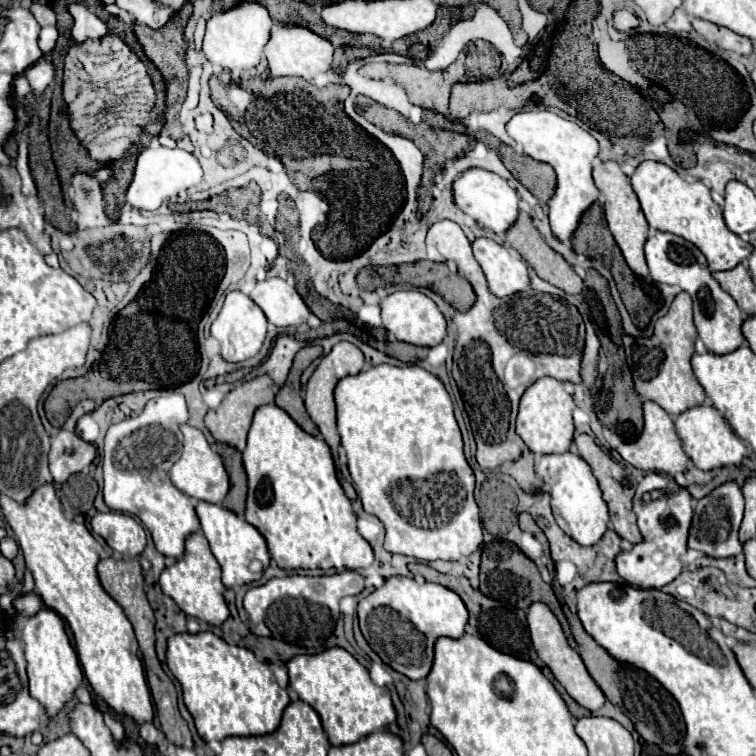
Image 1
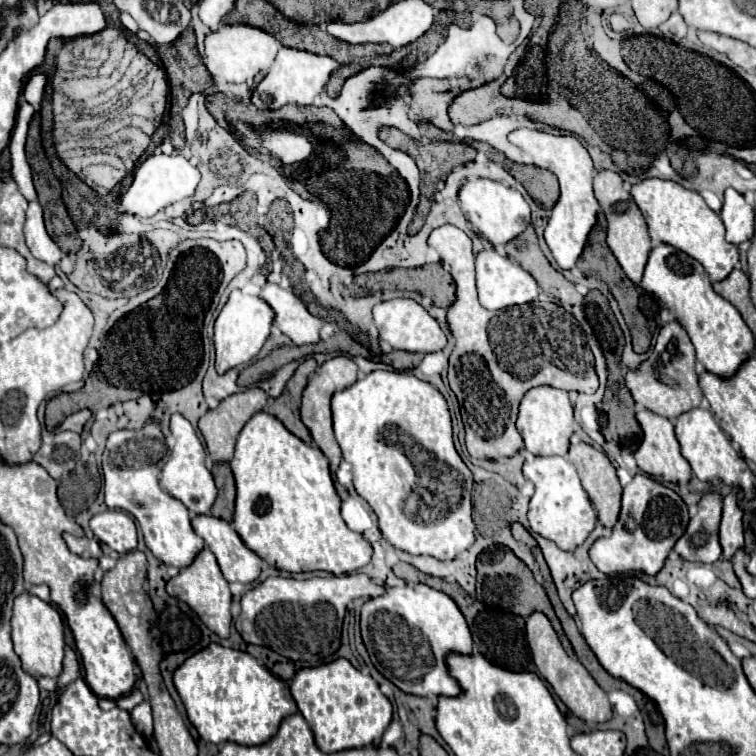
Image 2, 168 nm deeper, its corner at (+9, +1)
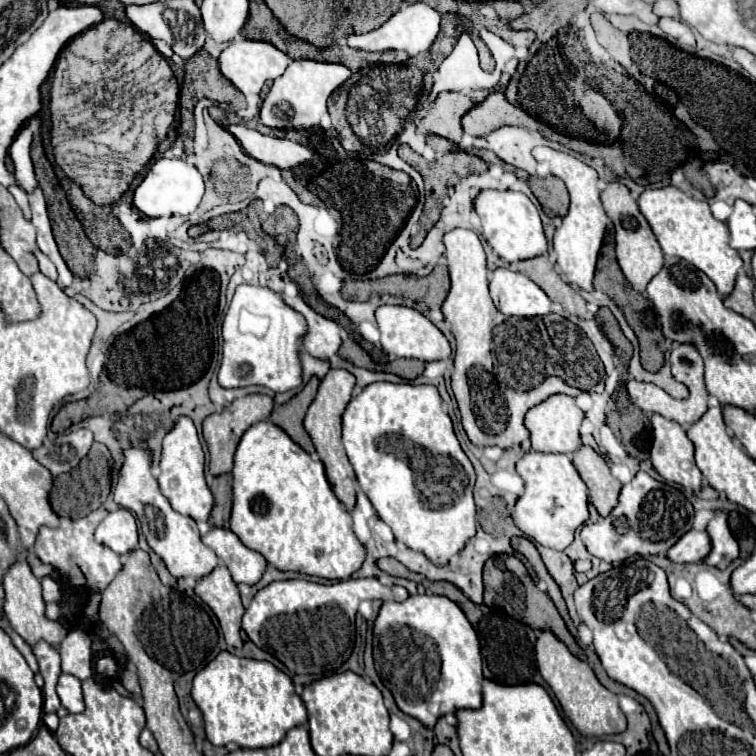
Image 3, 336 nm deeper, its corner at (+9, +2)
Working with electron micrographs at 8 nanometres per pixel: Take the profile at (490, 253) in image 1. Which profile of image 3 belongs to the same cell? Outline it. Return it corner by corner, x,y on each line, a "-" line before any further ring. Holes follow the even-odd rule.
495,269
489,289
495,307
507,317
543,317
551,313
551,299
523,273

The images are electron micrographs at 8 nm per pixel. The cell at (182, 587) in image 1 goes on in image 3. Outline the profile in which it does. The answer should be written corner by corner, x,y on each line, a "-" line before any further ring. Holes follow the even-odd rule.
219,565
213,569
211,575
197,581
195,593
211,607
211,611
217,615
225,641
231,647
241,649
241,617
243,617
243,603
239,595
239,587
235,589
235,581
231,579
231,573
227,567

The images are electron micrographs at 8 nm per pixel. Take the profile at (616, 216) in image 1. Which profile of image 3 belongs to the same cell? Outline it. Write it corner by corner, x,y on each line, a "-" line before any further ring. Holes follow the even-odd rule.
619,181
607,183
607,189
601,193
601,201
609,219
615,225
615,251
617,251
617,261
621,265
621,271
625,273
627,281
635,291
645,293
647,283
663,269
663,263
665,263
659,241
655,239
647,219
643,219
635,199
631,197
629,189
623,183

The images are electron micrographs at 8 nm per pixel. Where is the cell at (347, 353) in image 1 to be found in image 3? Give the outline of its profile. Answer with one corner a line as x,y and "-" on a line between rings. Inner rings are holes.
331,369
327,373
327,377
321,381
317,397
315,397
315,401
309,407
307,417
305,417
305,429
307,429
309,437
313,439
313,445
317,449
319,459
325,465
327,479
329,479
335,495
337,495
337,499
347,509
353,509
353,505
357,501
357,493
355,493
355,487
353,487
355,473
353,473
353,467
351,467
351,463
349,463
349,459
345,455
343,443
341,443
341,415
343,415
347,403
351,401
353,387
355,387
355,377
349,371
345,371
345,369

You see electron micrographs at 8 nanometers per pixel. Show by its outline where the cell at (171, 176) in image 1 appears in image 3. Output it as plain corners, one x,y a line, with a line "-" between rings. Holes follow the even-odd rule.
176,140
167,154
172,155
172,157
161,157
161,159
157,159
149,167
149,171
147,171
145,179
141,181
141,185
135,189
133,203
147,217
191,215
197,209
197,205
199,205
201,197
203,197
203,191
205,191
203,177
197,171
197,167
185,163
183,159
177,159
184,157
182,140

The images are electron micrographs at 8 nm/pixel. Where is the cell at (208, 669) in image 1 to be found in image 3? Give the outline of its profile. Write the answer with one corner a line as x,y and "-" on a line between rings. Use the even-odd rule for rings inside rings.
221,651
195,675
191,697
203,713
205,733
213,745
237,743
249,749
273,747
289,729
307,725
307,709
303,699
295,693
291,677
269,661
241,659

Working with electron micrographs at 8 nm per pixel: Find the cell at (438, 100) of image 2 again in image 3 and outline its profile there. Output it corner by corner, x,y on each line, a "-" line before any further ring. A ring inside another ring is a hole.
441,93
431,105
427,117
419,121
419,131
423,135
439,135
459,143
463,135
461,117
475,105
479,105
479,101
463,93

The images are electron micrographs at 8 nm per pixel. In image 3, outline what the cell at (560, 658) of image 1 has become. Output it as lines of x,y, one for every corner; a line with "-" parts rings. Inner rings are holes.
541,631
537,645
535,645
535,655
537,655
537,665
541,671
541,677
549,683
551,691
555,693
557,701
561,703
563,713
567,719
575,725
579,733
585,737
601,737
601,735
611,735
611,733
623,733
627,729
627,719
619,707
619,699
615,693
605,689
593,669
585,663
579,661
567,647
561,643
551,631

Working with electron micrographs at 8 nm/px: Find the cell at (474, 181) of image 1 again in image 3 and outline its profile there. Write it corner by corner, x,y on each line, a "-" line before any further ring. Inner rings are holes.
481,191
475,199
475,211
481,219
481,233
491,249
507,263
547,255
547,239
541,217
531,199
517,191

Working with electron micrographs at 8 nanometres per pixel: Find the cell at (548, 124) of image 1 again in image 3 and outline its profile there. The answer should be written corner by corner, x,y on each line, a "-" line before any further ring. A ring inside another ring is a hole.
535,147
533,157
539,163
545,163
555,177
563,179
563,183
567,185
567,191
571,195
569,213
563,217
563,223
561,223
561,227
557,227
555,239
553,239
553,249
557,253
557,269
559,269
559,273
563,273
567,277
567,281
571,285
575,285
583,291
593,291
595,265
599,259
599,251
601,251
607,221
609,221
609,217
601,205
601,199
599,199
597,171
591,169
589,165
585,165
583,161
575,159
573,155
555,151
551,147

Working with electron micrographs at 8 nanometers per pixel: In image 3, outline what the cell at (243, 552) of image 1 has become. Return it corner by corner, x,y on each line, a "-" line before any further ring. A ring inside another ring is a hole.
213,527
203,537
203,543
227,565
235,583
255,585
267,567
267,561
263,559
263,555
247,549
239,541
239,537
229,529

